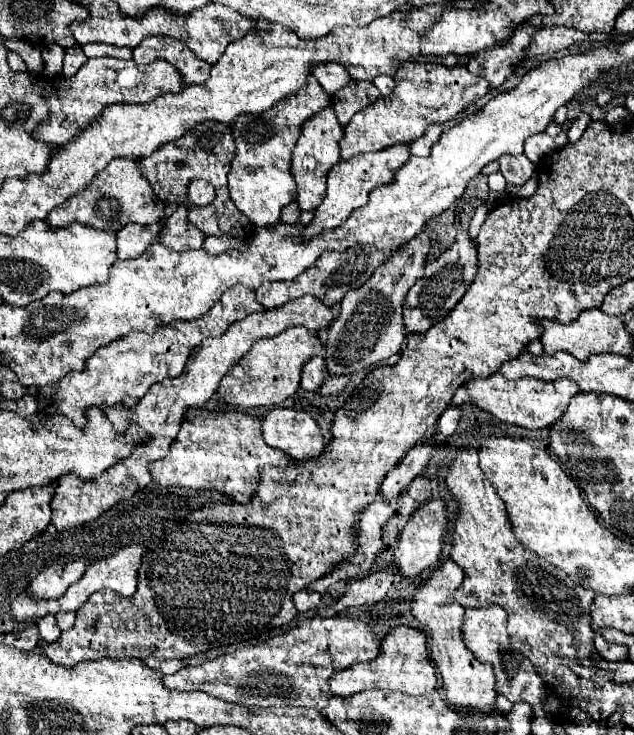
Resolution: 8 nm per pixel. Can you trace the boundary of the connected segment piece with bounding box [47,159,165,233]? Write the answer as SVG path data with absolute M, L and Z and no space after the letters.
M113 159L113 163L109 163L103 171L99 171L83 191L69 197L65 203L55 207L47 215L51 227L67 227L69 223L79 221L95 229L113 233L117 233L119 227L125 227L127 223L151 225L161 223L163 217L165 217L165 201L157 199L147 177L139 169L139 161L135 159Z

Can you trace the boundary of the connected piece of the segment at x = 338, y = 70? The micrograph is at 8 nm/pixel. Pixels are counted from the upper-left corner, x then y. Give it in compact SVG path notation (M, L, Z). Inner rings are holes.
M321 63L309 69L311 75L317 77L317 81L321 83L321 87L325 87L325 91L329 91L329 95L333 95L337 89L345 87L345 83L349 83L349 73L339 65L339 63Z

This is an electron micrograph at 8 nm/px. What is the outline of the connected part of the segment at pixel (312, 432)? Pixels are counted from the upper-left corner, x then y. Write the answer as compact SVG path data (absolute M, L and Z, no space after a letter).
M273 409L261 423L263 439L269 447L283 451L287 457L303 461L321 455L325 441L313 417L297 409Z

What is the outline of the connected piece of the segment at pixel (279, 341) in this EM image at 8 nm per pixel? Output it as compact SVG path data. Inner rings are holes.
M289 327L289 331L283 331L273 339L259 339L251 347L249 355L245 355L245 359L239 359L229 375L221 379L217 393L225 403L237 405L239 409L279 405L297 391L301 367L313 355L321 355L321 339L317 335L309 335L305 327Z

